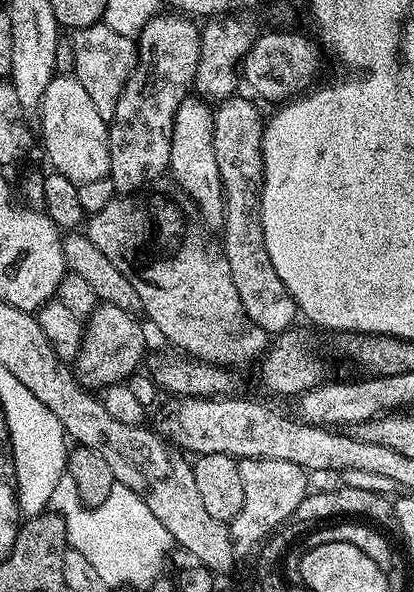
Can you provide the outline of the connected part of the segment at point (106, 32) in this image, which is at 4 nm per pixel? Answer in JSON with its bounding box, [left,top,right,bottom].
[71,21,137,120]

